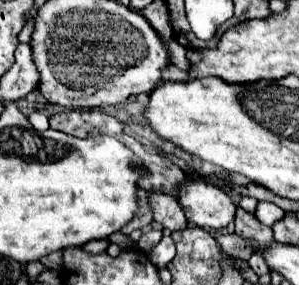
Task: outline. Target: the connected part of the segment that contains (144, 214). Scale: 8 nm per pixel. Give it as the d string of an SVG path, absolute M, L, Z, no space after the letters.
M140 199L140 209L138 209L138 213L134 215L134 219L122 229L122 233L130 233L130 231L134 231L134 229L142 229L142 227L146 227L146 225L150 225L154 221L154 217L152 217L152 207L150 207L150 201L146 199L146 201L142 201Z

